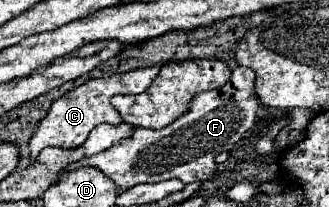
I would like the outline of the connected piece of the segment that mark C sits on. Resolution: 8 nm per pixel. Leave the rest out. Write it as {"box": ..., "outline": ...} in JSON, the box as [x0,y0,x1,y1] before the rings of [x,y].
{"box":[30,64,162,160],"outline":[[[154,64],[154,66],[146,66],[146,68],[136,68],[136,70],[128,70],[124,74],[114,74],[114,76],[106,76],[106,78],[96,78],[96,80],[88,80],[88,84],[82,84],[78,88],[74,88],[72,92],[64,94],[60,100],[56,100],[50,106],[48,116],[40,122],[40,126],[36,128],[32,140],[30,140],[30,154],[32,160],[38,158],[40,150],[44,150],[46,146],[58,146],[58,148],[78,148],[82,146],[82,142],[88,138],[88,134],[102,122],[108,124],[122,124],[120,114],[116,112],[116,108],[110,104],[110,98],[114,94],[140,94],[144,92],[152,80],[158,76],[162,64]]]}

